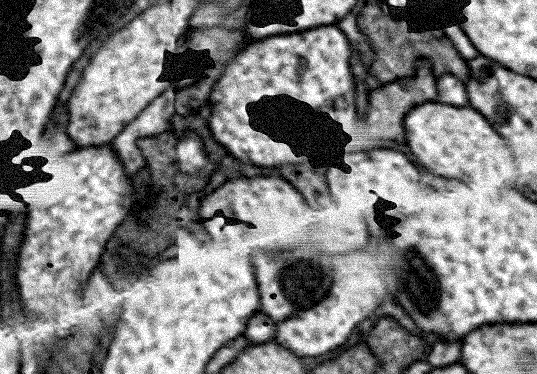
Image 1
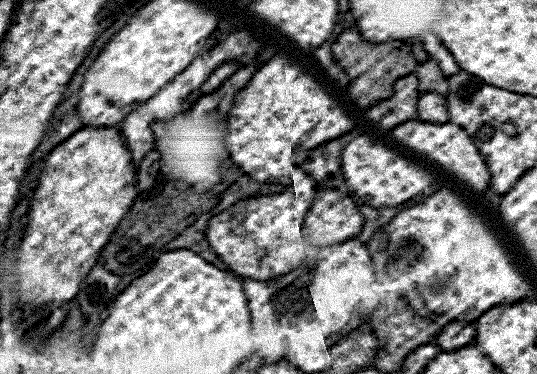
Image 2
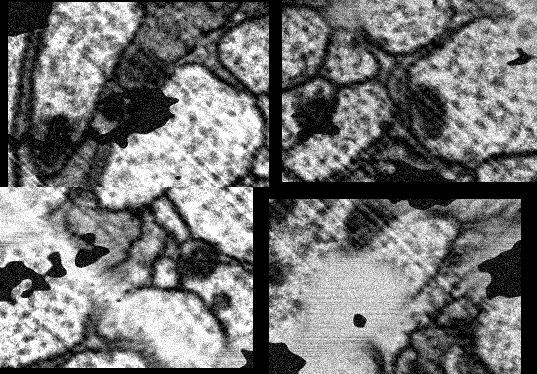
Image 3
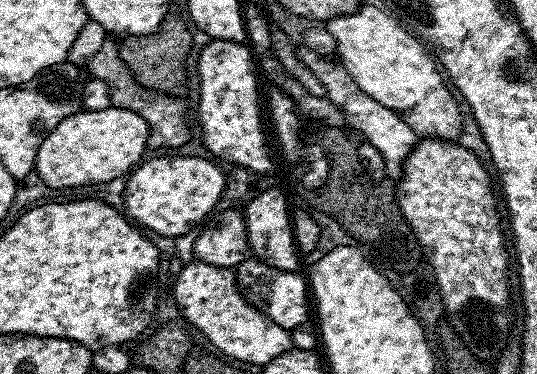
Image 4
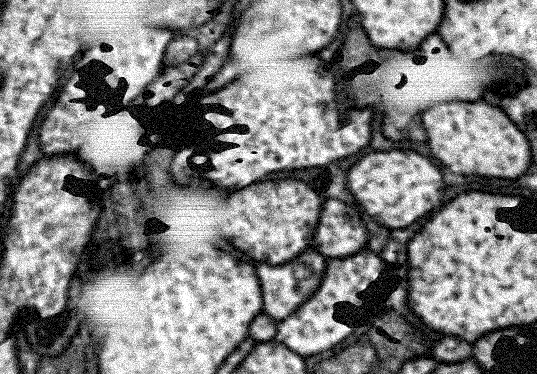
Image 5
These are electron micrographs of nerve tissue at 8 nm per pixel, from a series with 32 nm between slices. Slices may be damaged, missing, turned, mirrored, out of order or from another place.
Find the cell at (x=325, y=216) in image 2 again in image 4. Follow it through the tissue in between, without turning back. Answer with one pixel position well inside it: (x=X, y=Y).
(x=222, y=242)

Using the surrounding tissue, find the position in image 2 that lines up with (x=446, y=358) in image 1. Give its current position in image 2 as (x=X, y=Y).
(x=457, y=341)

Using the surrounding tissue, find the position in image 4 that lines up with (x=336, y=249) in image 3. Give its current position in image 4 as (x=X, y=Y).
(x=446, y=46)

